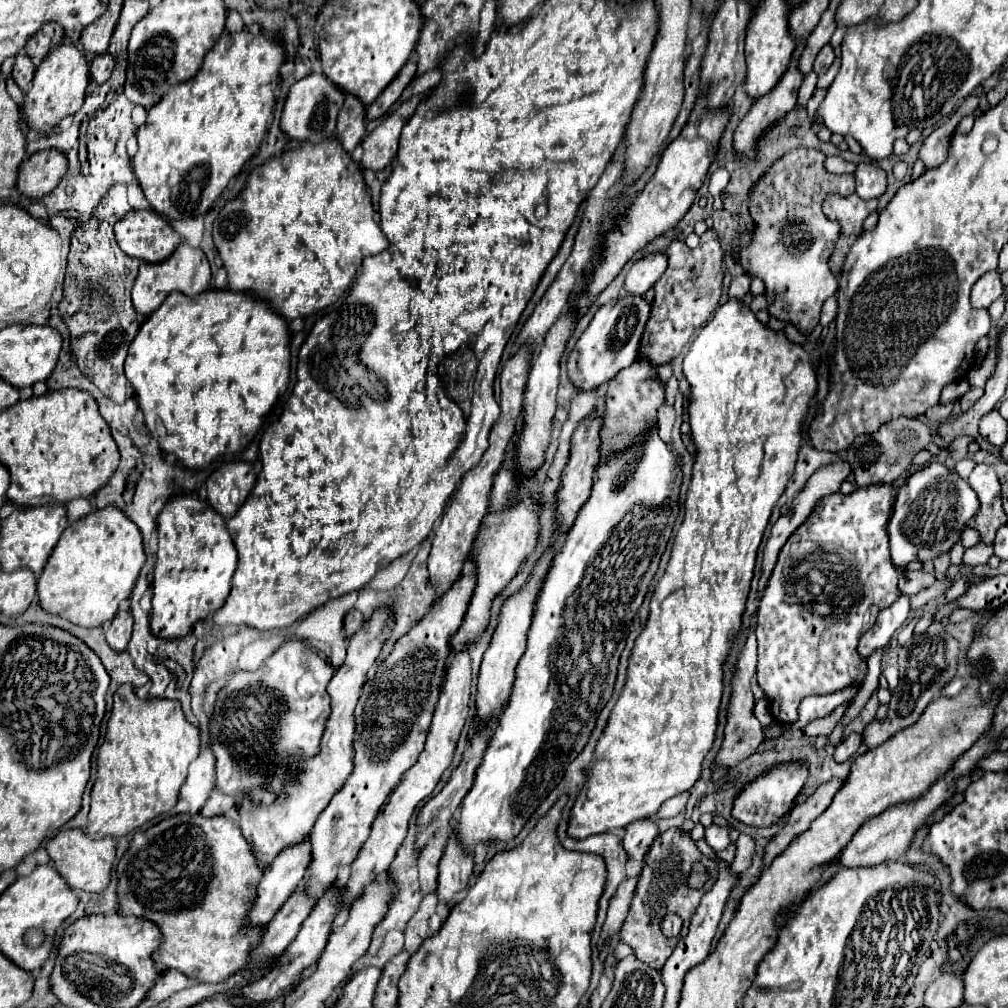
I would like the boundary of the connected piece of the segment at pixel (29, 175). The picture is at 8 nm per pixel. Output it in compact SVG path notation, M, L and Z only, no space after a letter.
M58 149L36 151L20 165L18 191L26 197L42 197L50 193L58 181L66 175L68 159Z

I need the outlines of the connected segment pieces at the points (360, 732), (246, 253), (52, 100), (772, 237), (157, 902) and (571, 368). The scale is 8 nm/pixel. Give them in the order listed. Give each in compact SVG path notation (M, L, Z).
M466 561L460 585L456 585L452 593L444 593L444 601L440 601L436 609L430 609L416 627L396 641L394 651L380 663L374 679L368 679L362 687L354 713L354 771L340 793L336 793L330 805L320 813L310 831L308 841L312 845L312 859L306 867L306 897L324 897L332 887L338 869L352 865L360 847L368 839L370 825L388 793L398 785L402 773L416 763L438 703L444 657L448 657L448 637L460 627L468 597L472 597L472 565Z
M328 137L316 145L302 141L280 157L258 165L240 195L222 207L214 221L214 245L228 271L228 287L258 293L288 321L312 315L334 303L352 285L362 257L388 249L388 241L374 221L374 207L362 169L344 151L338 137Z
M58 43L56 47L52 47L50 53L40 61L40 65L34 73L32 87L22 103L22 113L24 113L26 125L40 133L48 133L50 129L54 129L64 115L76 113L82 107L88 81L90 81L88 57L78 43L74 43L74 45Z
M794 149L786 153L782 159L778 159L756 183L756 187L750 191L750 215L756 221L756 231L752 235L752 241L748 247L740 251L740 265L750 273L752 277L760 277L766 285L768 295L768 313L776 319L790 321L798 329L814 329L820 319L820 307L822 303L832 297L838 289L838 281L832 275L828 261L834 251L834 245L840 237L840 223L826 217L822 211L822 205L832 195L850 195L854 193L854 175L834 175L828 173L824 167L826 155L818 149Z
M172 815L160 823L138 831L116 865L118 905L122 915L136 915L154 921L162 931L162 945L152 959L158 965L172 967L200 983L220 983L236 971L250 965L250 951L260 939L260 927L244 929L244 917L256 899L256 885L262 879L262 865L252 857L252 849L240 833L240 827L224 817Z
M626 295L608 301L596 311L594 319L590 321L568 357L568 377L578 389L596 389L616 377L618 371L630 367L636 361L642 331L650 317L650 307L652 305L644 297Z

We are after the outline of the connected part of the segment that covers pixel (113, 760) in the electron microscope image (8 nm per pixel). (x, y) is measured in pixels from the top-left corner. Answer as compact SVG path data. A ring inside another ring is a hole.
M130 683L122 685L114 693L114 707L108 719L106 737L98 749L98 773L92 787L88 827L84 831L94 839L100 839L106 835L122 837L134 831L136 827L144 825L146 821L162 813L168 813L178 801L178 791L188 777L188 765L198 757L198 751L200 751L198 735L200 735L198 727L186 721L180 701L160 699L160 697L140 699Z

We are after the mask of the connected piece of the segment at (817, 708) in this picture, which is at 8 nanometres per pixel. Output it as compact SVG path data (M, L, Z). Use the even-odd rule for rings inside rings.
M858 687L846 689L844 693L828 695L828 697L806 697L806 699L800 703L800 717L798 717L798 721L792 723L790 727L792 727L792 729L802 729L806 723L830 715L838 705L842 705L842 703L848 701L848 699L852 699L856 693L858 693Z

